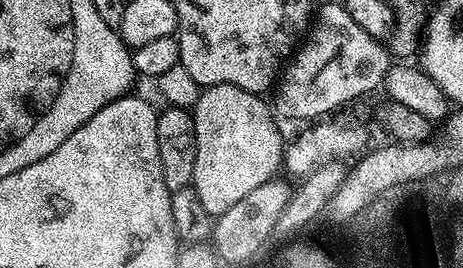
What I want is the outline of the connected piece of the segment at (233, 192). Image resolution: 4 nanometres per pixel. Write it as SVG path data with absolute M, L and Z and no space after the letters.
M209 84L201 91L195 108L191 109L196 135L196 153L194 154L194 174L191 188L198 194L202 206L209 216L215 218L226 214L230 206L236 205L250 190L262 186L262 182L273 179L281 170L285 159L286 140L280 137L280 128L273 109L263 104L261 97L254 92L247 92L238 86L229 84Z

